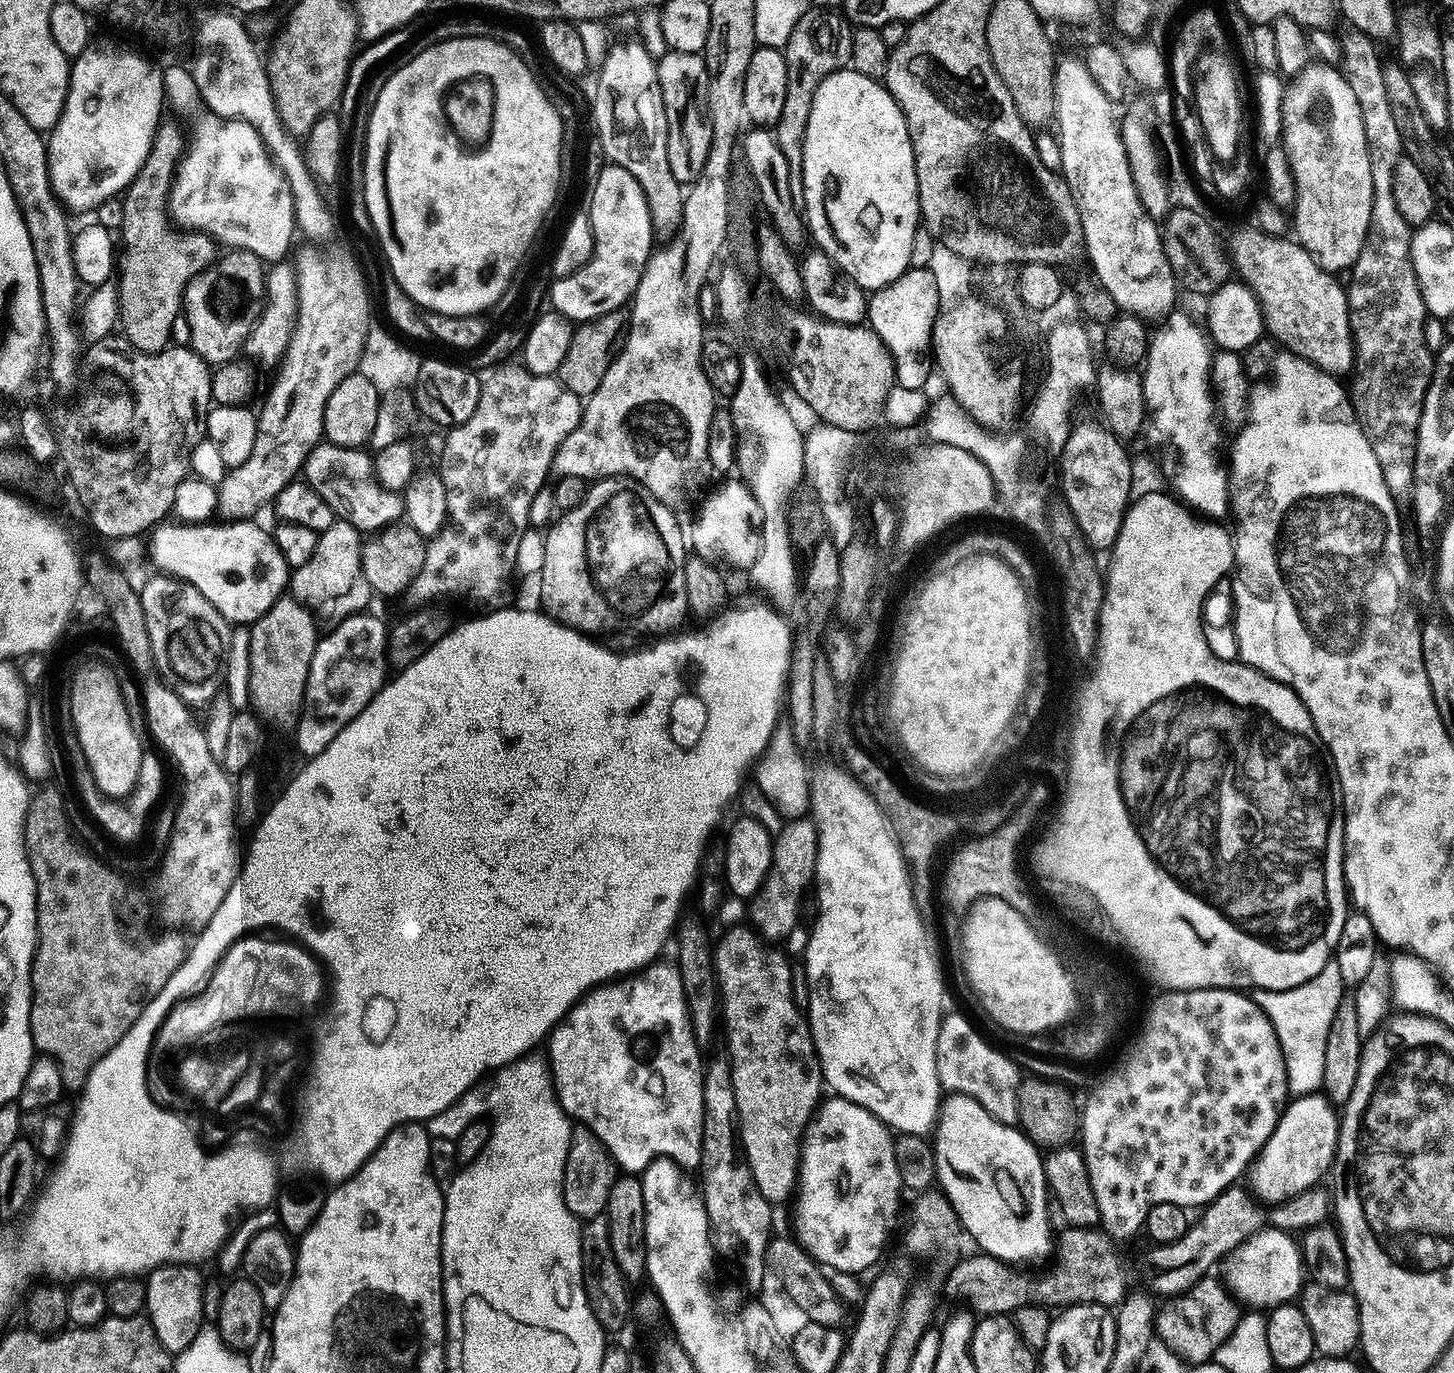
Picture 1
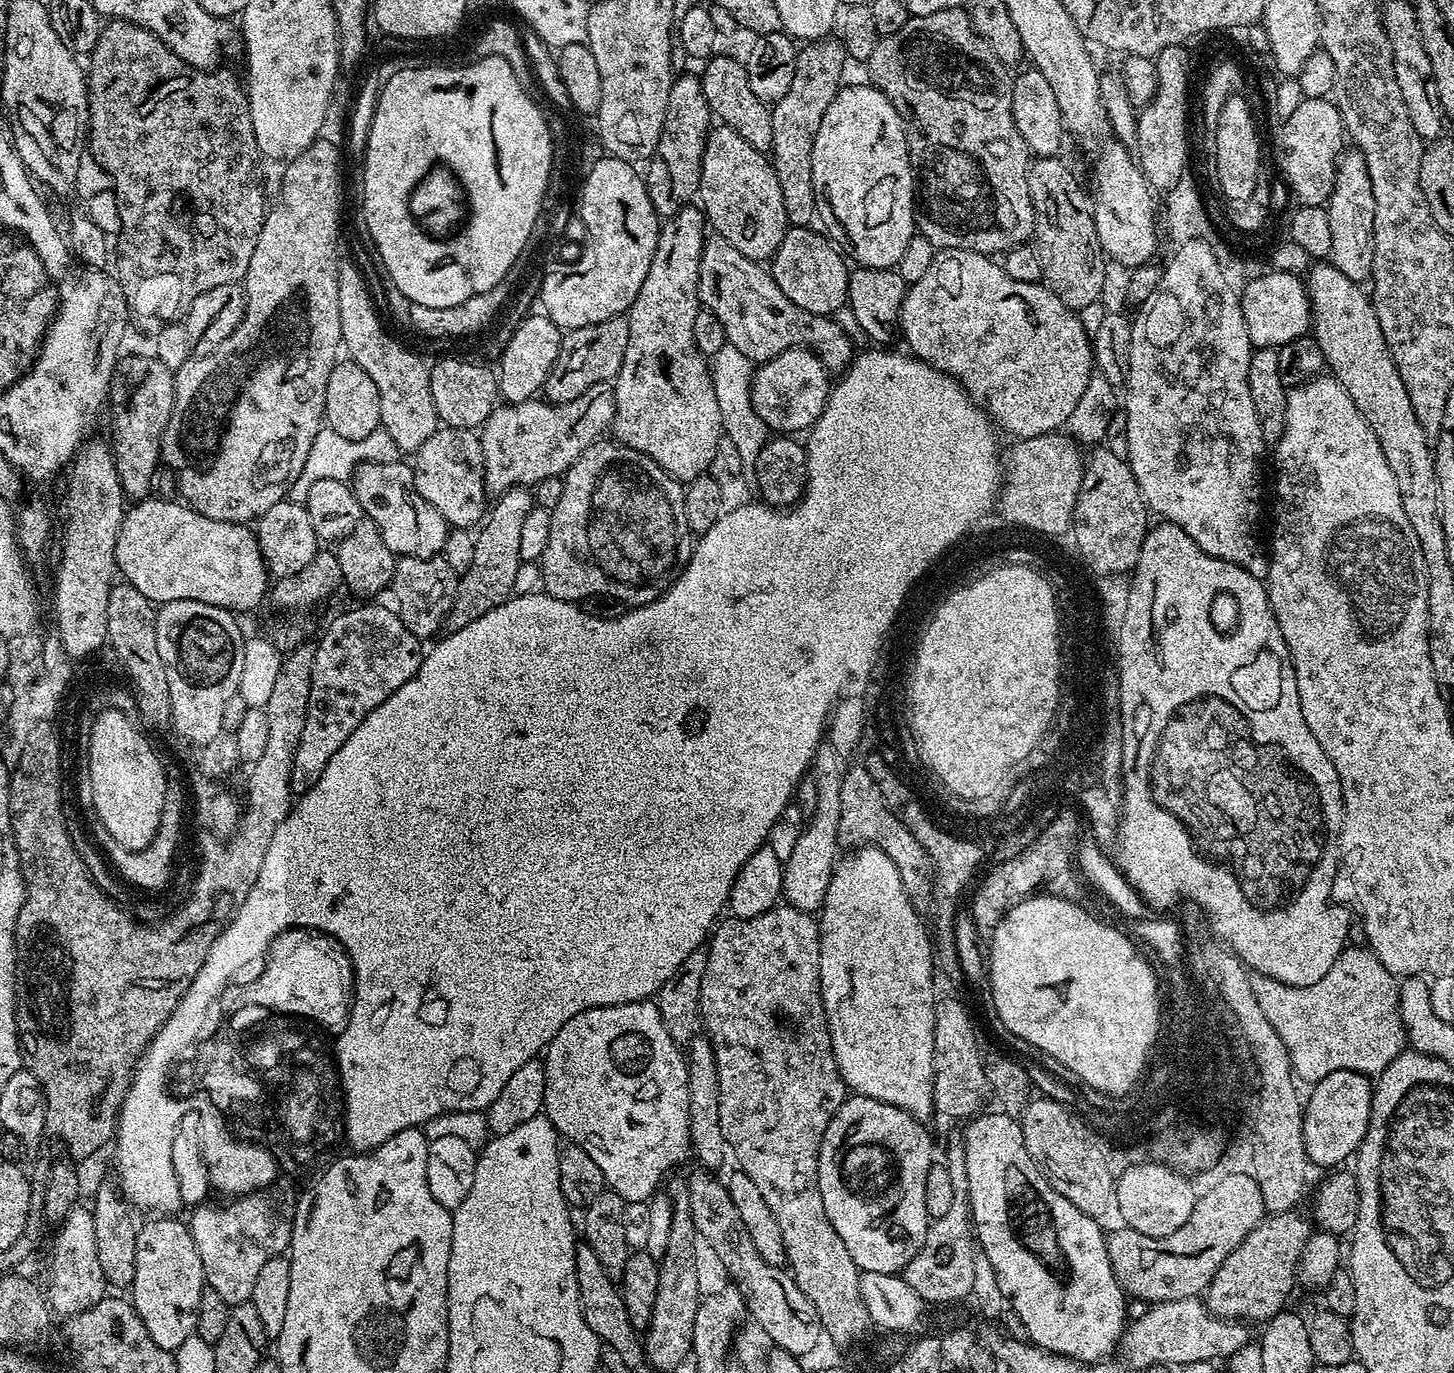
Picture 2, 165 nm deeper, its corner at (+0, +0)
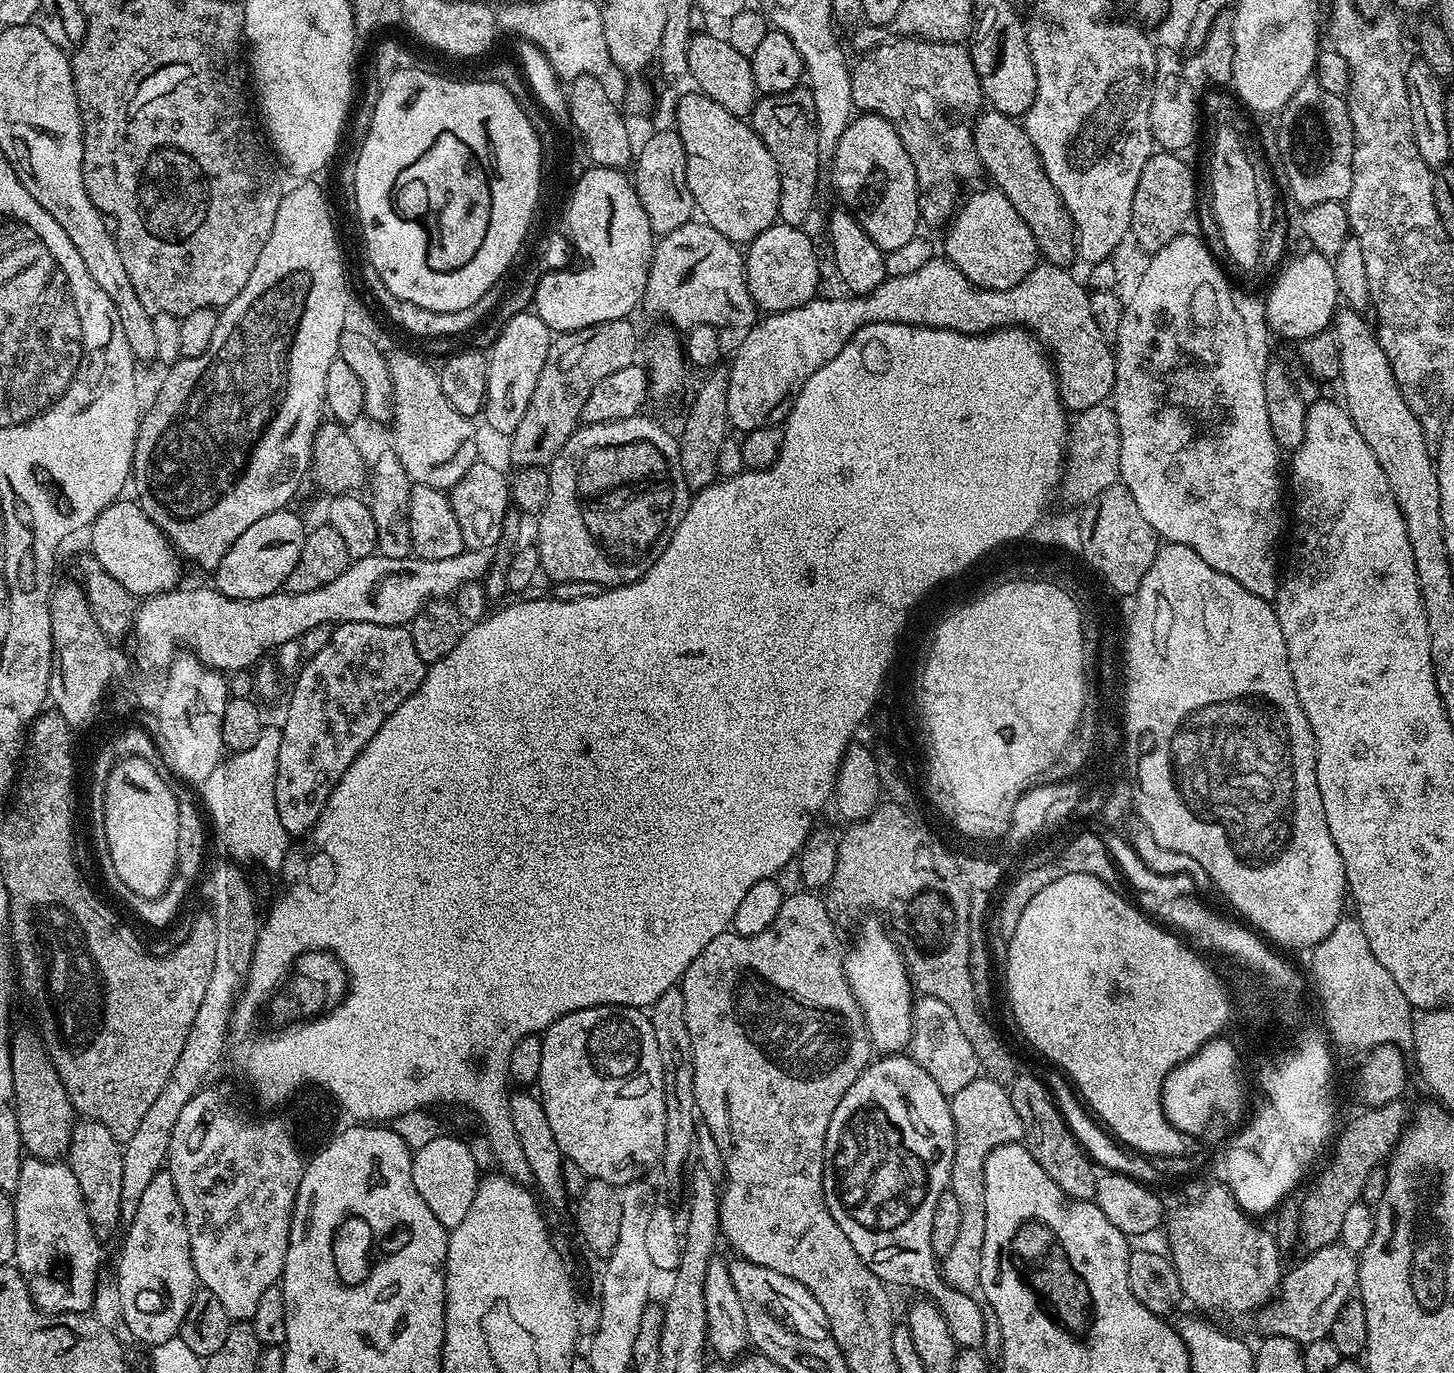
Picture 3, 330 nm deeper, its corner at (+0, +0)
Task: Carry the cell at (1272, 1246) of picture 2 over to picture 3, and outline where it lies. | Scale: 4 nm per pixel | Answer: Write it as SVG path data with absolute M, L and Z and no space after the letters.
M1399 1099L1380 1107L1369 1107L1357 1120L1352 1120L1344 1129L1339 1129L1330 1152L1332 1161L1319 1169L1320 1177L1313 1182L1312 1189L1305 1194L1304 1202L1302 1201L1300 1240L1303 1247L1308 1247L1309 1253L1340 1240L1340 1231L1346 1222L1350 1206L1362 1200L1364 1187L1367 1186L1372 1171L1379 1164L1381 1167L1392 1155L1393 1148L1400 1141L1400 1133L1410 1123L1410 1111L1408 1112L1404 1103L1403 1099Z

